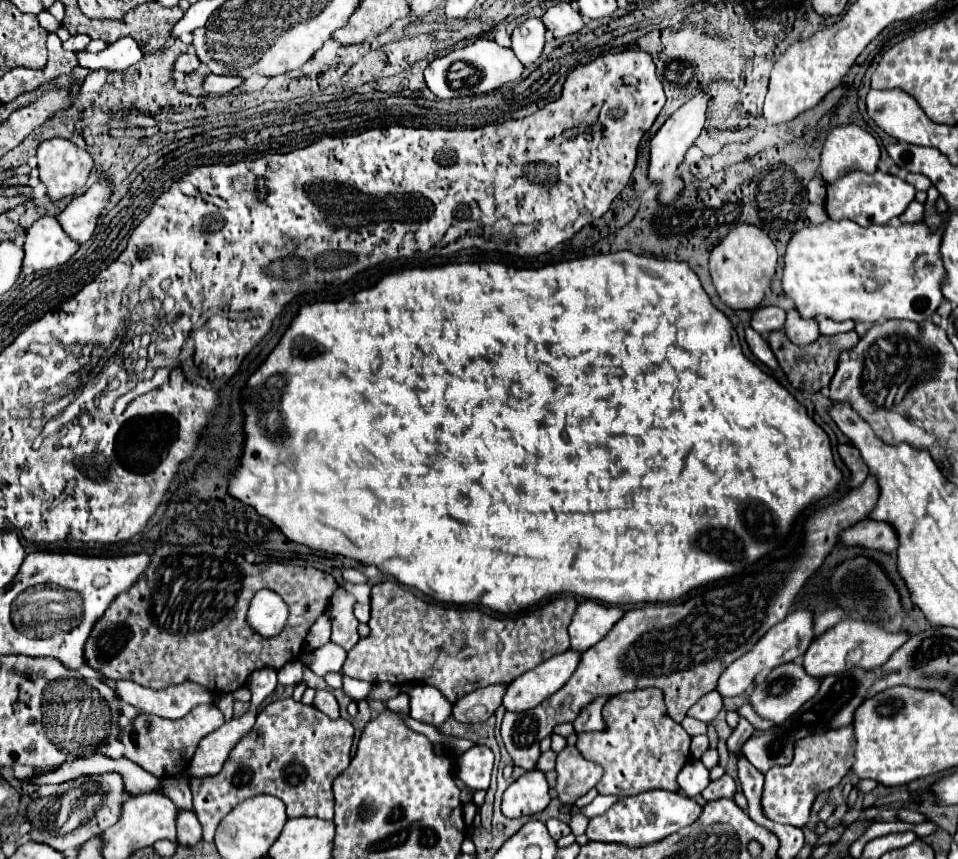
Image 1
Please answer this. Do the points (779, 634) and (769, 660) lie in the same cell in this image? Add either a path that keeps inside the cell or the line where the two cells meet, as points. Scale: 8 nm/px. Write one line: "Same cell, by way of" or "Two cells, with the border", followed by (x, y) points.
Same cell, by way of (768, 653)

